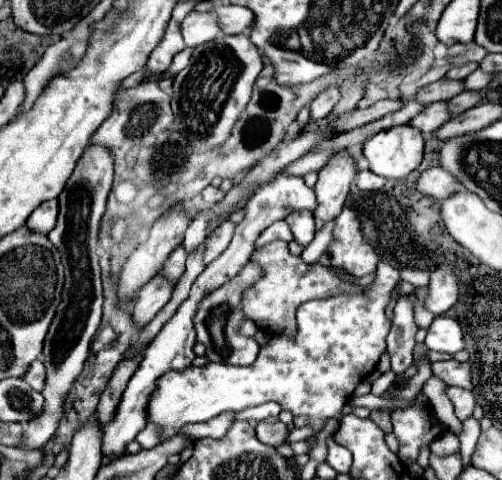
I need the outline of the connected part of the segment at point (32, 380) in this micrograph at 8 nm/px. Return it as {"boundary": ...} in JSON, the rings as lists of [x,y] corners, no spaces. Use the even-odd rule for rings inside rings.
{"boundary":[[[37,359],[37,361],[29,367],[29,371],[27,371],[27,375],[25,375],[23,379],[25,379],[33,389],[41,391],[43,385],[45,385],[45,365],[43,365],[43,361]]]}

